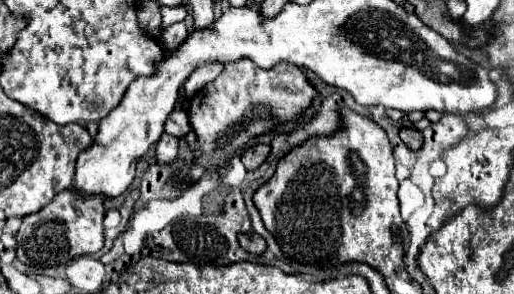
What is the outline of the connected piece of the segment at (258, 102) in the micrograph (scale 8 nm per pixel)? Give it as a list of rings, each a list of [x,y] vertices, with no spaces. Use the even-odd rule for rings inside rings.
[[[239,59],[239,63],[227,63],[223,73],[195,93],[189,105],[189,123],[201,143],[195,151],[193,167],[199,167],[205,175],[223,169],[235,155],[239,155],[255,137],[271,133],[289,121],[301,117],[301,113],[313,103],[317,91],[307,81],[301,67],[293,63],[277,63],[263,71],[255,67],[251,59]]]

